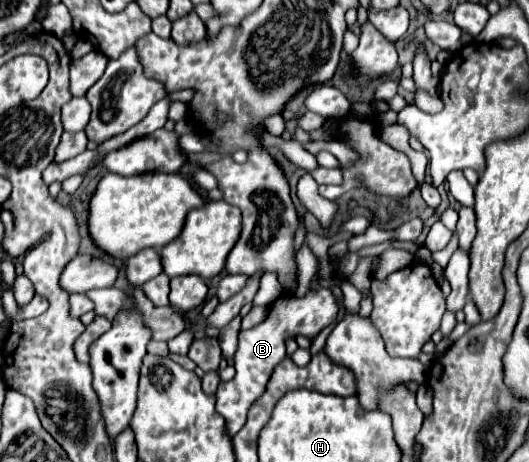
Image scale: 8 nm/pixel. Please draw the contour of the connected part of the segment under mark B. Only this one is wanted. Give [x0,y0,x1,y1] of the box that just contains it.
[216,276,340,436]

